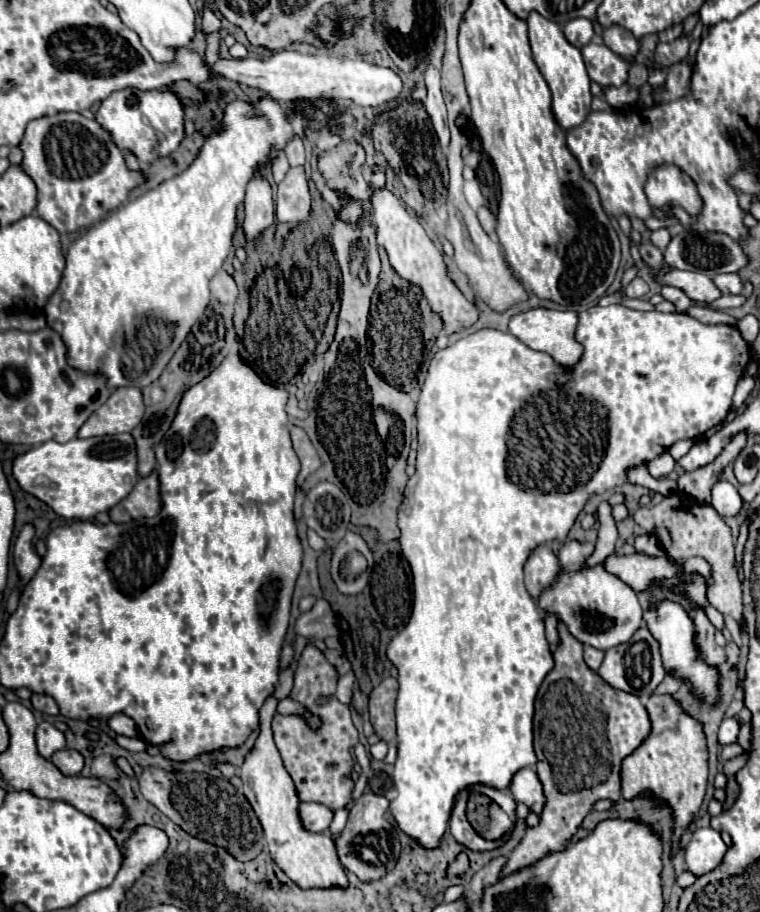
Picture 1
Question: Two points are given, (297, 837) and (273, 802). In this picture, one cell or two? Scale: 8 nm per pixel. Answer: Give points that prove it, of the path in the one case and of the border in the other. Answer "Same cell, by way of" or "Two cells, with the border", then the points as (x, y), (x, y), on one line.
Same cell, by way of (285, 816)

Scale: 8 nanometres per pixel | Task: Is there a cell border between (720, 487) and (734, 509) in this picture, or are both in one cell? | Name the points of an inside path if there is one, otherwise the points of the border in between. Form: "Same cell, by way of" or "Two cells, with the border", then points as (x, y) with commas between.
Same cell, by way of (730, 496)

